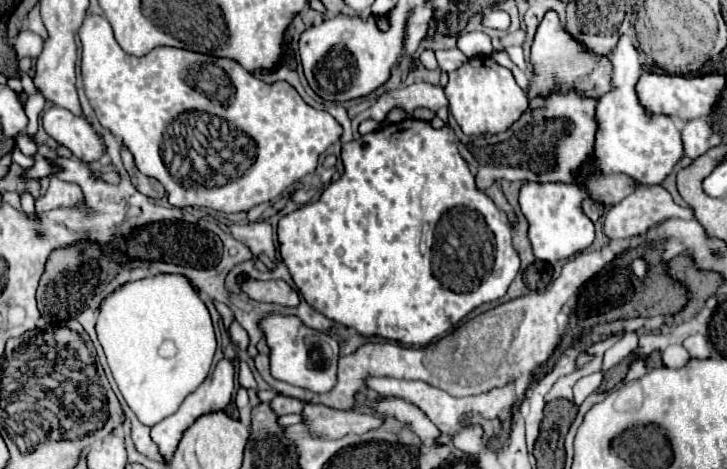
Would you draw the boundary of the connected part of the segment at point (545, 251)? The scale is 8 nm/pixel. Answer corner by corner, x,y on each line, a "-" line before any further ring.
584,181
572,183
524,183
520,189
520,209
528,221
528,239
532,243
538,261
556,263
566,261
576,253
588,249
594,241
594,223
584,215
582,201
588,199
588,187

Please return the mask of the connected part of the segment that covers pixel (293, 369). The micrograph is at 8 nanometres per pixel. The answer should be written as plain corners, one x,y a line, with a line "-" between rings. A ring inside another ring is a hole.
270,313
268,317
260,319
258,325
270,347
270,373
274,379
294,387
308,389
312,393
326,393
336,385
340,345
334,337
308,327
294,315

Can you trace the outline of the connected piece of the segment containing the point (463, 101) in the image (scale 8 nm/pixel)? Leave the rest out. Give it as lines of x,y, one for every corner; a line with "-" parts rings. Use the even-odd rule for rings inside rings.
490,57
468,59
462,67
448,75
444,93
450,101
450,111
466,135
496,135
510,129
528,109
526,93
516,85
506,67
496,65

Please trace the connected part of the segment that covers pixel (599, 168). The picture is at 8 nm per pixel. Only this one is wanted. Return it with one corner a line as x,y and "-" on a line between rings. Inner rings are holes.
622,35
616,47
612,49
612,65
614,65
614,89
600,97
596,105
594,121
598,123
594,153
588,169
592,173
602,175
618,175
624,173
630,179
644,185
660,185
672,173
674,165
684,155
682,133
676,129
672,119
646,115
642,105
638,105
638,97
634,97
634,81
638,81
638,73
642,73
640,53
634,41
628,35

